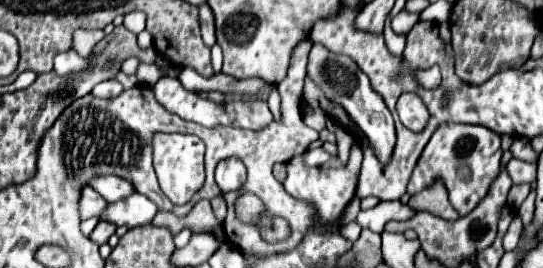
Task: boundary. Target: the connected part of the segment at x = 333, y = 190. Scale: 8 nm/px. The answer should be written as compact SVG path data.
M353 147L351 149L351 157L349 157L349 163L345 167L339 167L339 169L325 169L325 167L305 167L301 157L293 157L289 163L287 163L287 179L283 181L283 187L285 191L295 197L295 199L303 199L303 201L309 201L317 207L319 215L323 221L335 221L343 207L351 201L351 197L355 195L358 175L363 160L363 153L359 147Z

